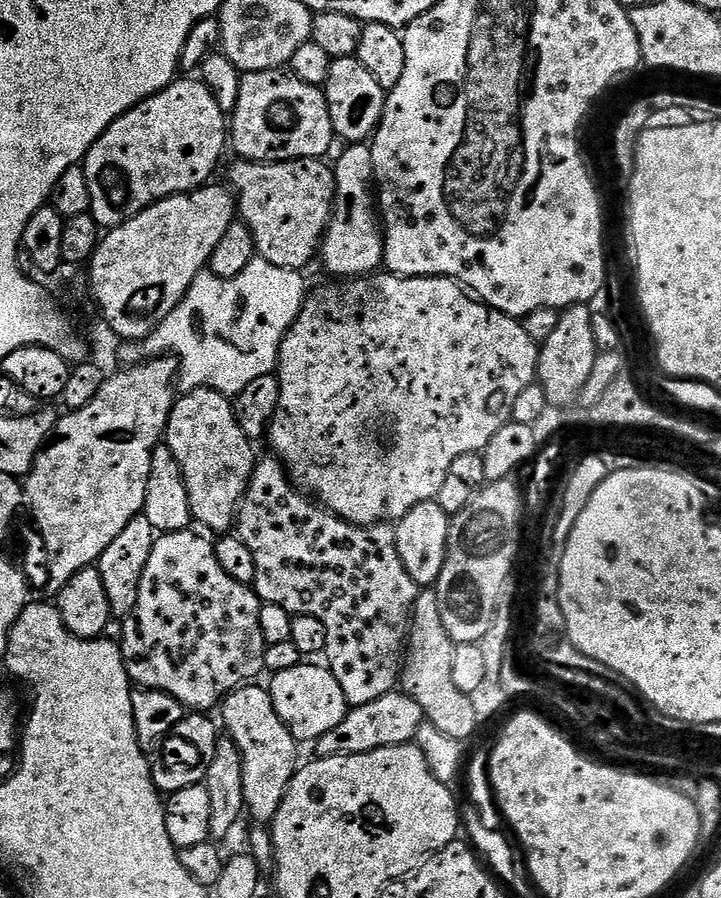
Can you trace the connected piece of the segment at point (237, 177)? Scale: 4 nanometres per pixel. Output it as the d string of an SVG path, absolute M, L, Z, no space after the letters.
M243 158L228 172L230 185L238 205L239 219L252 231L259 259L274 266L304 270L313 259L317 259L324 234L332 220L332 206L336 203L336 174L331 167L324 165L323 159L277 160L257 162Z

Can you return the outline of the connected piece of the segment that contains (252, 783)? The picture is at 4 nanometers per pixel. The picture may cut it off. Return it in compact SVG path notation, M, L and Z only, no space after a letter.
M253 682L234 690L219 705L218 713L224 719L227 739L234 741L242 754L245 813L249 817L252 815L257 825L268 826L278 814L278 806L282 806L282 798L286 798L286 790L296 776L298 741L292 737L282 718L278 718L271 691L267 687L259 688L260 686Z

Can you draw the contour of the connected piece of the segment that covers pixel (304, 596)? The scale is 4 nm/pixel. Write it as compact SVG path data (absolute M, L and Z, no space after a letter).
M267 455L257 459L234 525L235 535L246 542L250 554L254 554L254 591L264 604L280 606L292 616L313 616L326 626L323 650L323 655L328 656L326 666L334 678L338 678L338 686L342 686L342 694L346 694L349 706L366 706L366 702L382 698L400 683L418 585L414 578L410 578L402 554L398 554L398 538L391 523L346 522L297 488L279 459Z

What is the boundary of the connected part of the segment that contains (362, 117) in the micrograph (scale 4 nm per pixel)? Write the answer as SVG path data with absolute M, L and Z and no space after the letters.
M355 56L338 58L333 60L330 66L330 74L322 85L322 91L324 97L328 99L333 133L339 139L341 136L348 144L363 144L371 141L384 117L386 99L386 90L378 86L374 74L370 74L370 70L366 70L366 66L362 66L362 62Z

